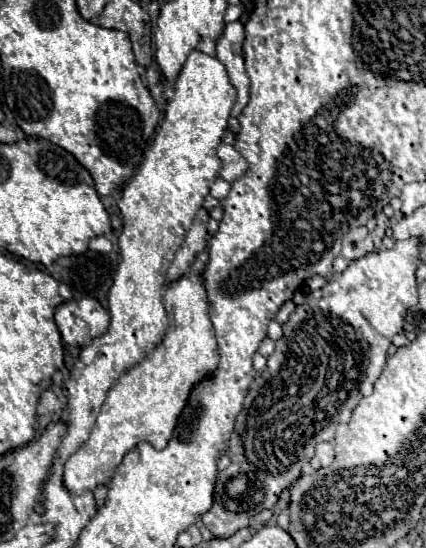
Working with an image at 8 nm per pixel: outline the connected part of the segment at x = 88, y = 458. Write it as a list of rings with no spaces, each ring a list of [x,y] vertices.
[[[201,252],[191,272],[169,284],[163,296],[163,306],[169,318],[169,328],[163,336],[163,342],[153,348],[147,358],[143,358],[139,364],[135,364],[115,380],[113,388],[107,392],[89,438],[65,462],[63,486],[71,494],[81,496],[95,490],[97,486],[107,484],[115,468],[121,464],[127,448],[133,448],[139,442],[149,442],[155,448],[165,448],[171,432],[175,430],[179,412],[187,402],[191,384],[195,384],[195,380],[199,380],[203,372],[211,372],[211,368],[215,368],[215,364],[219,362],[215,330],[207,312],[205,288],[199,280],[205,262],[207,252]]]

